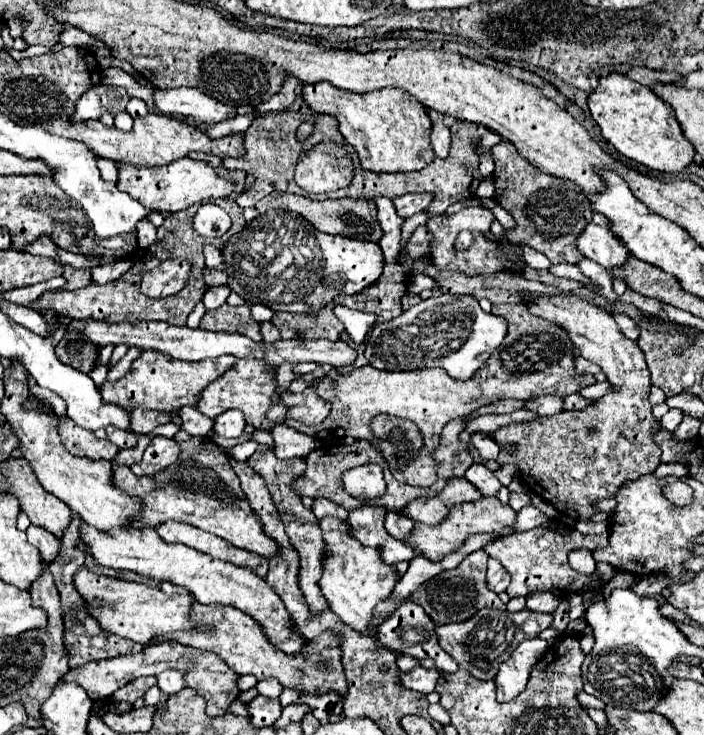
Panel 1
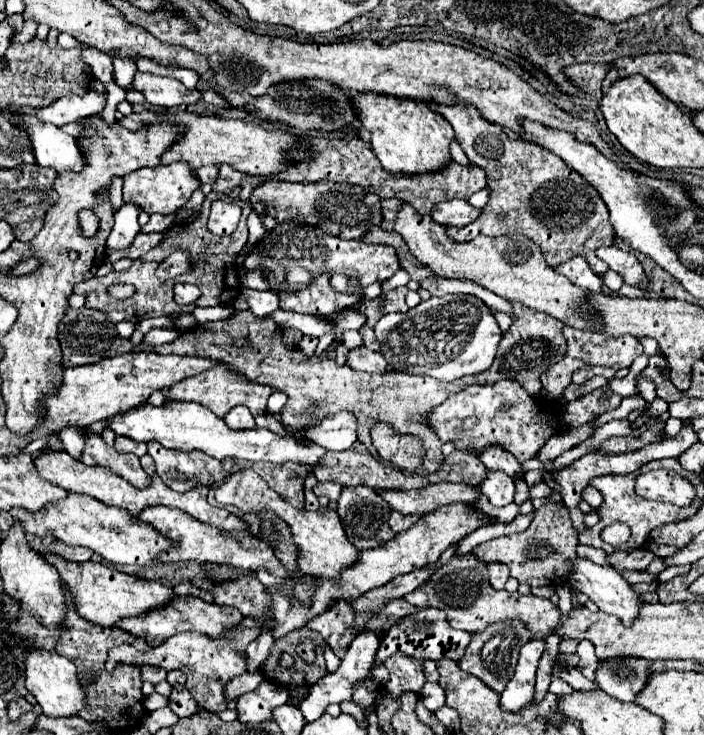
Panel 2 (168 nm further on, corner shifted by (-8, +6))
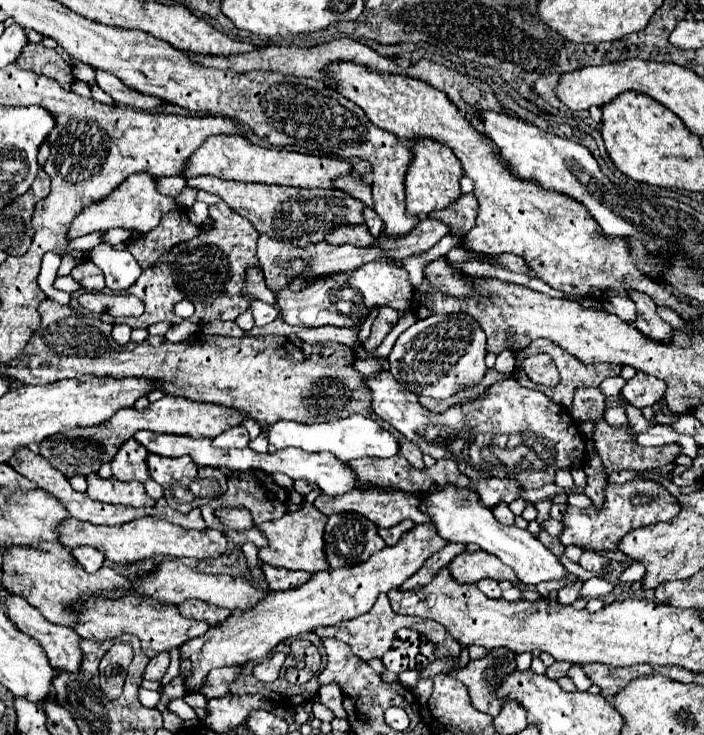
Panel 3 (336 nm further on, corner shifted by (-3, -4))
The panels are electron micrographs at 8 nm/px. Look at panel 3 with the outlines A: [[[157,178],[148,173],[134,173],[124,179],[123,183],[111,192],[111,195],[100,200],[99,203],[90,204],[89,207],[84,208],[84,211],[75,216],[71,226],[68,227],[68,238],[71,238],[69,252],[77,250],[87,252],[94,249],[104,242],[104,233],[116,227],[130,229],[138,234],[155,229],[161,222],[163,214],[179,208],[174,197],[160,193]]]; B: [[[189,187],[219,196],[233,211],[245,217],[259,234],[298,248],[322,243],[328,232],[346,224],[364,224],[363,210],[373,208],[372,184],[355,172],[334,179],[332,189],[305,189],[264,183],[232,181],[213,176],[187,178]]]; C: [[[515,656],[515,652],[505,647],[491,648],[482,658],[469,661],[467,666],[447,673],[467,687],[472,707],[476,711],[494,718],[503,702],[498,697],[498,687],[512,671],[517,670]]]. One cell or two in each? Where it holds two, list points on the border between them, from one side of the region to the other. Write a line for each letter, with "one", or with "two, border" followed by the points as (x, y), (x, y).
A: two, border (104, 232), (101, 230), (87, 232), (71, 240)
B: two, border (334, 188), (338, 188), (358, 198), (366, 206)
C: one

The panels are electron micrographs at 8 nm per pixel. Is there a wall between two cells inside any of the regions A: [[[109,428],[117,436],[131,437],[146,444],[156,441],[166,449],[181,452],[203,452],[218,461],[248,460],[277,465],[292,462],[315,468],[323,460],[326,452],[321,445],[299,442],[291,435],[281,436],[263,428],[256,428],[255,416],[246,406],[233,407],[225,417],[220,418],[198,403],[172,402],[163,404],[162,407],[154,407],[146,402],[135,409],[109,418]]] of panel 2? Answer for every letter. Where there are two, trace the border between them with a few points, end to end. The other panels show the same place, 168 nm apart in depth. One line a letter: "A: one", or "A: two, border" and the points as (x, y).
A: two, border (223, 418), (230, 428), (236, 430), (255, 428)

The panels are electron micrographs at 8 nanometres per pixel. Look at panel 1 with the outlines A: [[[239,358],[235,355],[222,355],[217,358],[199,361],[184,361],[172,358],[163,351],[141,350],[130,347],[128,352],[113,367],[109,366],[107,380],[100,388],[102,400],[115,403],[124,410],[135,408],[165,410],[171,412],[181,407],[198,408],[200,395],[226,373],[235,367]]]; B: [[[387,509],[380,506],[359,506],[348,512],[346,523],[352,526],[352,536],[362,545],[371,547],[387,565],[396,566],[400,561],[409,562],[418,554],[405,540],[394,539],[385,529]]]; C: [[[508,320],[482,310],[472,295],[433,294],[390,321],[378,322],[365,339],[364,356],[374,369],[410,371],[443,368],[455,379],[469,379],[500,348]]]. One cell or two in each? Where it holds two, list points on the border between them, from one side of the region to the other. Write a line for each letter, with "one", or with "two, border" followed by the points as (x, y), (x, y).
A: two, border (141, 350), (131, 362), (130, 368), (122, 376), (114, 382), (107, 381)
B: one
C: one

